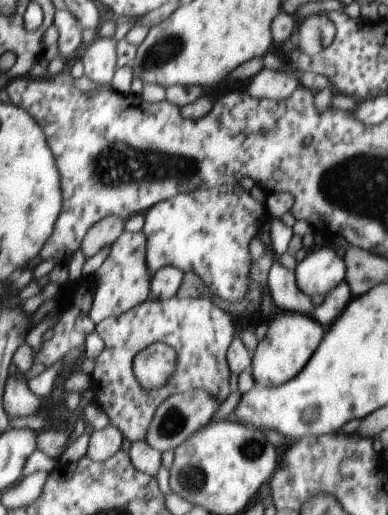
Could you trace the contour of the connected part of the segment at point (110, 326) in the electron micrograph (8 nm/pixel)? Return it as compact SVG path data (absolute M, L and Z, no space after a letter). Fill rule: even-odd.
M178 294L172 299L160 301L151 297L137 308L101 321L97 333L104 342L104 349L95 359L95 368L90 376L94 399L109 418L110 425L118 427L130 442L146 440L150 423L158 407L178 392L189 389L206 389L219 396L220 405L230 398L230 365L227 353L236 337L234 317L218 307L208 296L186 299ZM164 342L178 351L178 371L170 383L148 391L134 375L134 359L150 345Z

